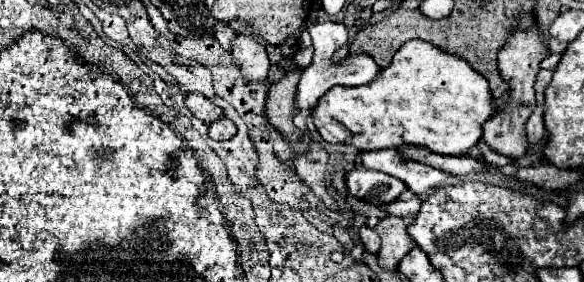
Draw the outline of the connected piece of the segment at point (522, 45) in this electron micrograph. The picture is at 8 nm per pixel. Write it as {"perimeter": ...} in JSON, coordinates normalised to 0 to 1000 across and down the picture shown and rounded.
{"perimeter":[[[908,103],[908,110],[897,110],[897,117],[880,117],[870,152],[860,167],[860,181],[853,188],[853,245],[856,245],[856,266],[860,280],[870,280],[873,294],[873,365],[866,365],[860,379],[860,394],[853,394],[853,408],[846,408],[842,422],[836,422],[829,436],[829,479],[825,479],[825,500],[849,543],[856,550],[866,550],[873,564],[887,564],[901,543],[901,465],[897,465],[897,443],[908,415],[908,401],[914,394],[918,379],[918,358],[914,358],[914,287],[918,287],[918,266],[925,252],[925,216],[932,202],[942,195],[942,174],[928,152],[925,124],[918,103]]]}

